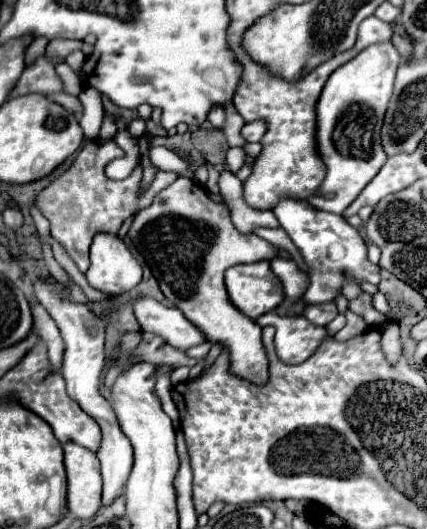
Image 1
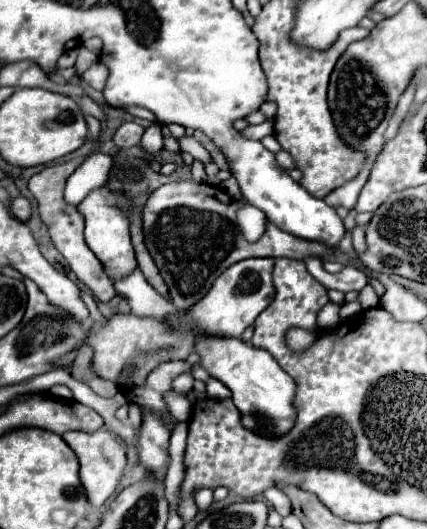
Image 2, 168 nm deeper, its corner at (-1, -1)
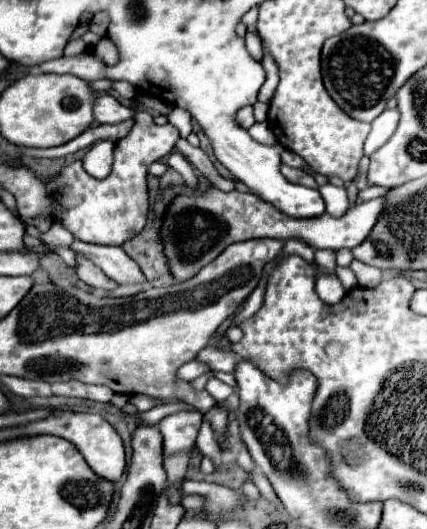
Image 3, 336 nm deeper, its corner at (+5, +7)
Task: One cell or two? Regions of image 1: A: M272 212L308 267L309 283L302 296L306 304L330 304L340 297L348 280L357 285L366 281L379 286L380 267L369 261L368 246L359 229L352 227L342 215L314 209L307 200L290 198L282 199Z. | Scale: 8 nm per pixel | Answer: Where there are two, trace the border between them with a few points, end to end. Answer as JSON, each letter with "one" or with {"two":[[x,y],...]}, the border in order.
{"A":"one"}

